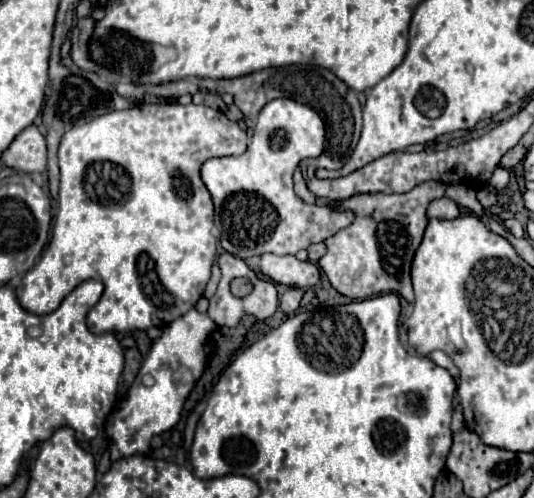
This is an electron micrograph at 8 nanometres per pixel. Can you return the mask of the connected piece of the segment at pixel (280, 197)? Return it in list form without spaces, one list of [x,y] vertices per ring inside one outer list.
[[[274,99],[264,105],[258,115],[258,123],[252,135],[252,143],[246,153],[238,157],[216,157],[208,159],[202,165],[202,181],[208,187],[214,207],[216,207],[216,225],[220,227],[222,247],[242,259],[258,257],[264,253],[276,255],[296,255],[300,249],[306,249],[312,243],[320,243],[326,237],[334,235],[338,229],[352,223],[352,213],[332,211],[328,205],[302,203],[292,189],[292,173],[304,157],[318,157],[324,149],[324,121],[310,107],[296,103],[292,99]]]

